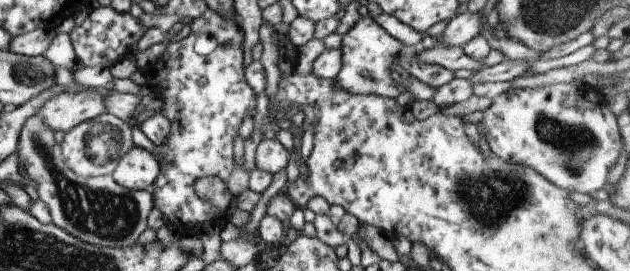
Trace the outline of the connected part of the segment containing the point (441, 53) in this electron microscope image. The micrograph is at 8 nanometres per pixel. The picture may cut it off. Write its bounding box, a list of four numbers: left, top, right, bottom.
[418,44,483,73]

